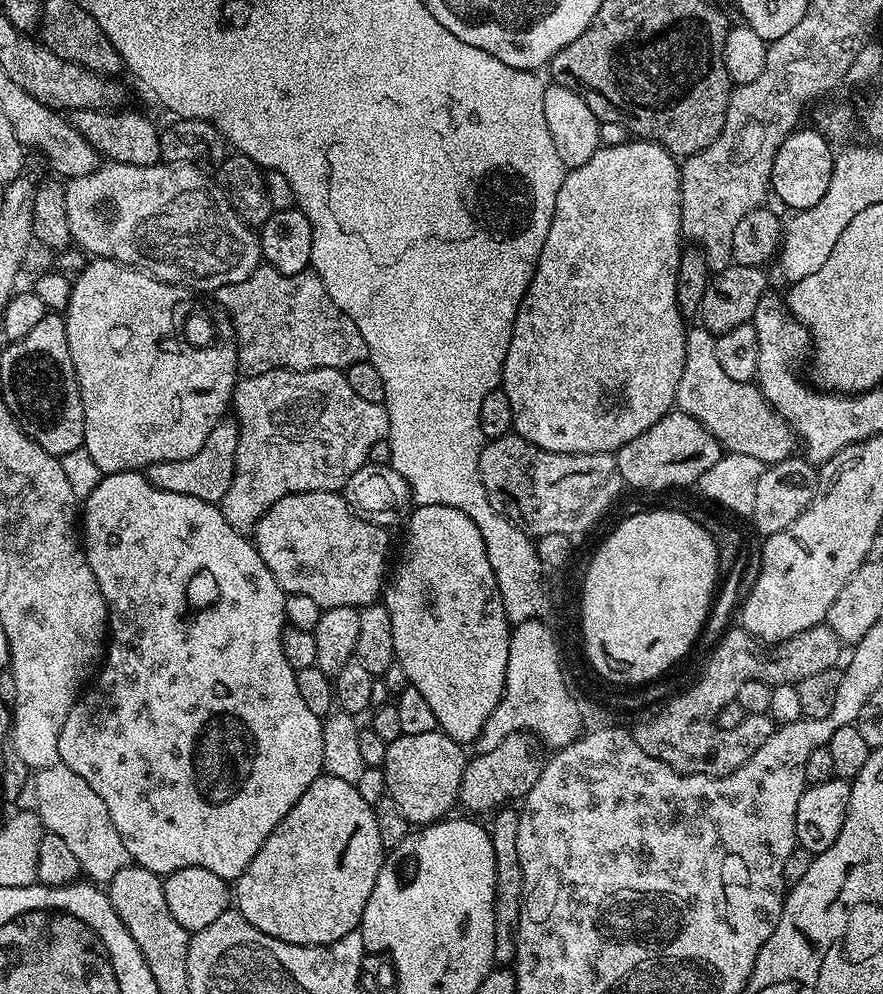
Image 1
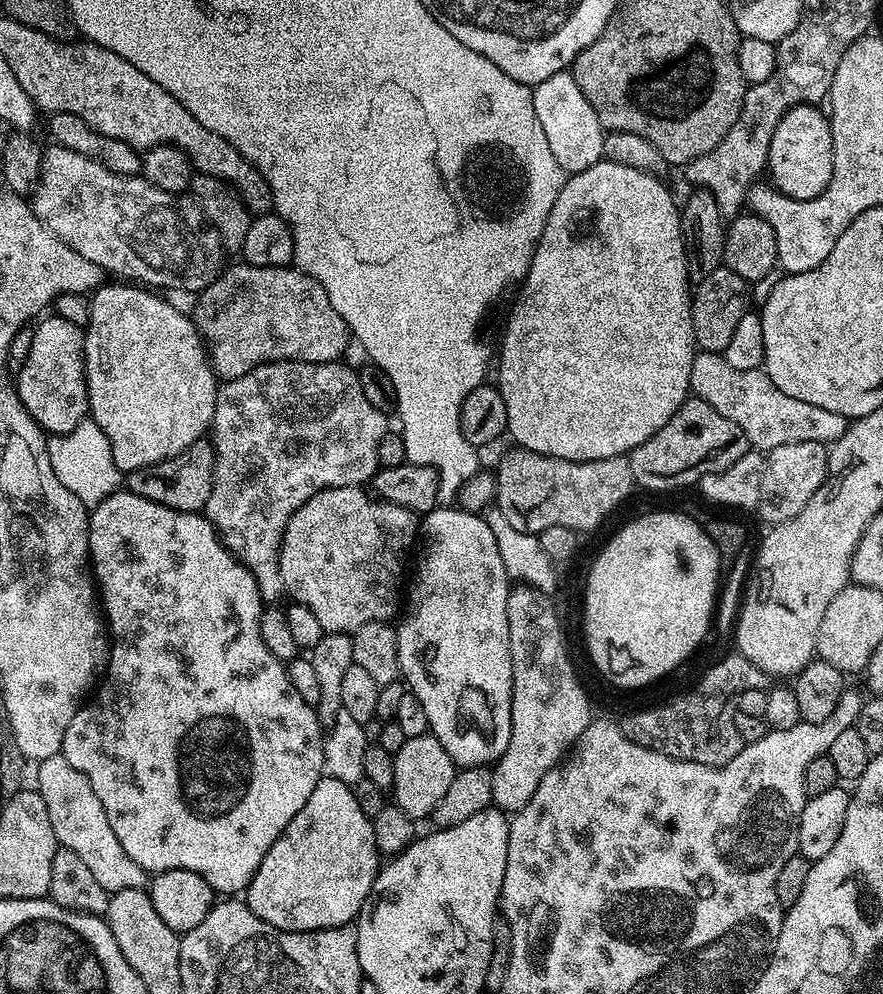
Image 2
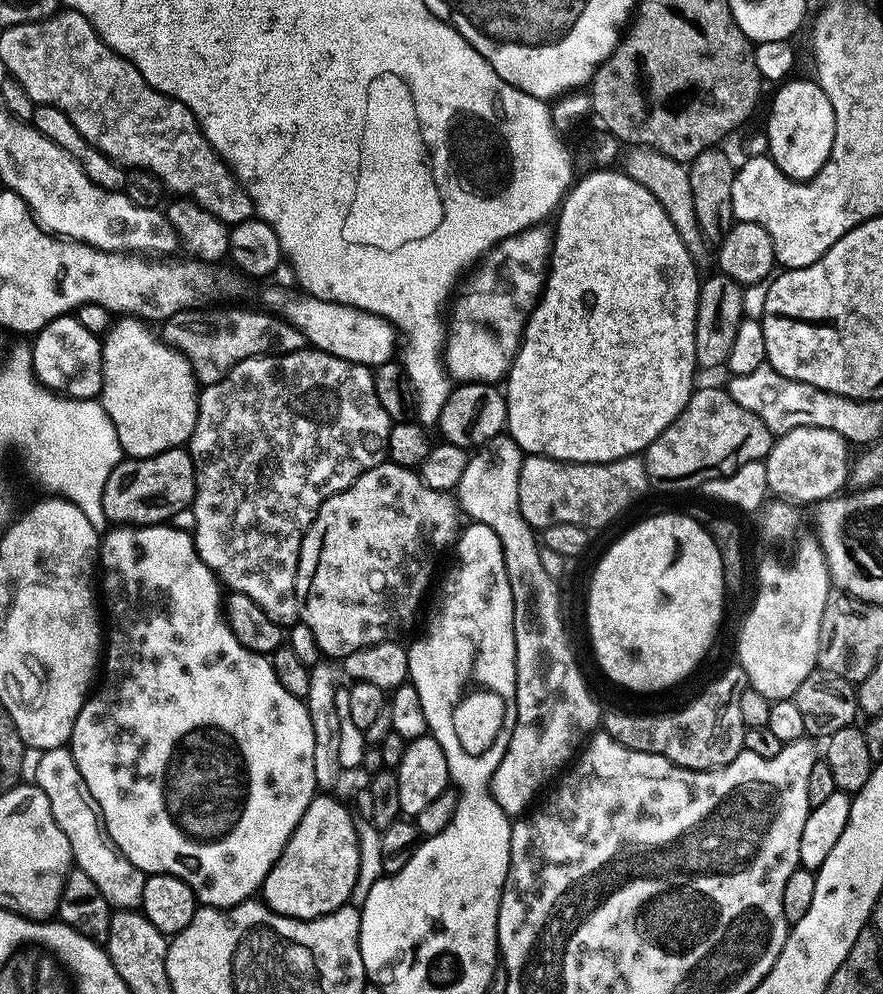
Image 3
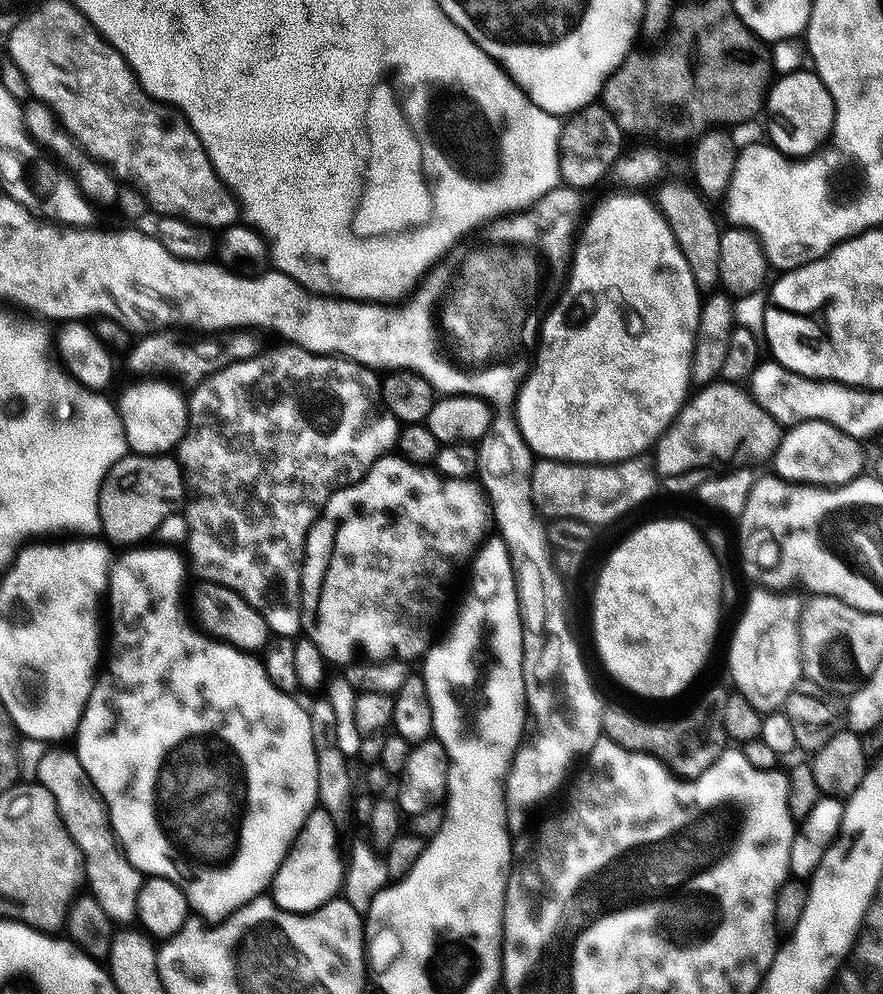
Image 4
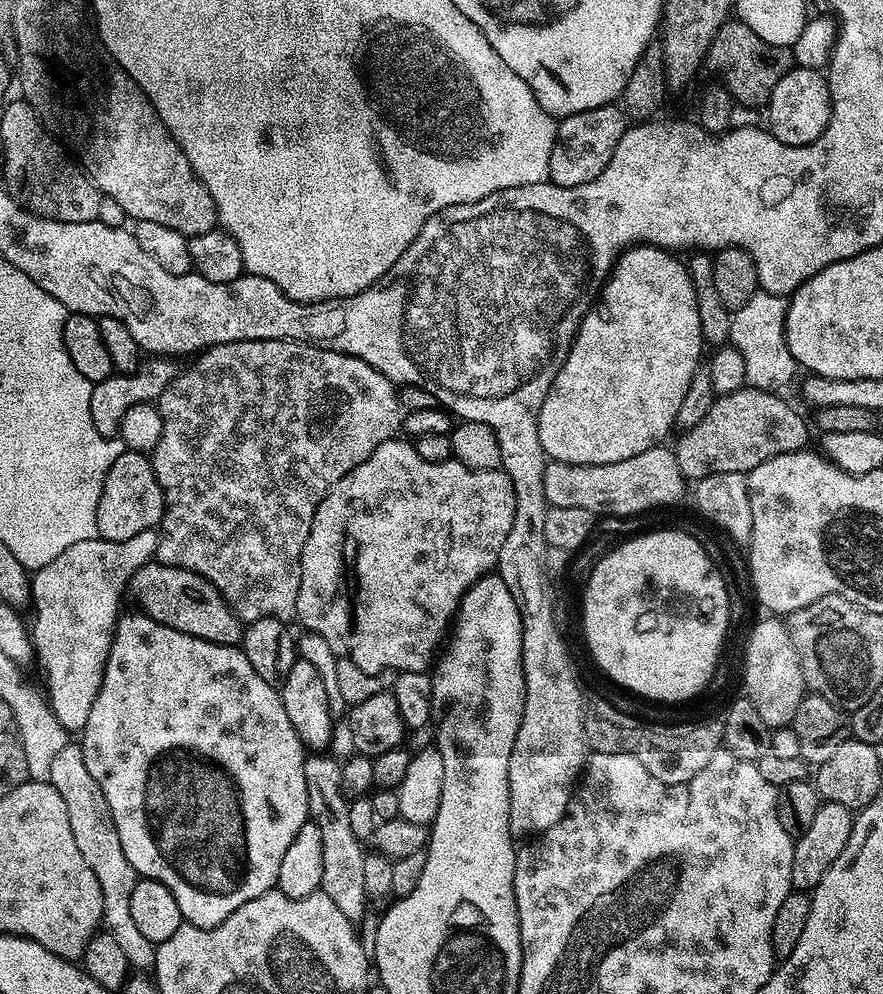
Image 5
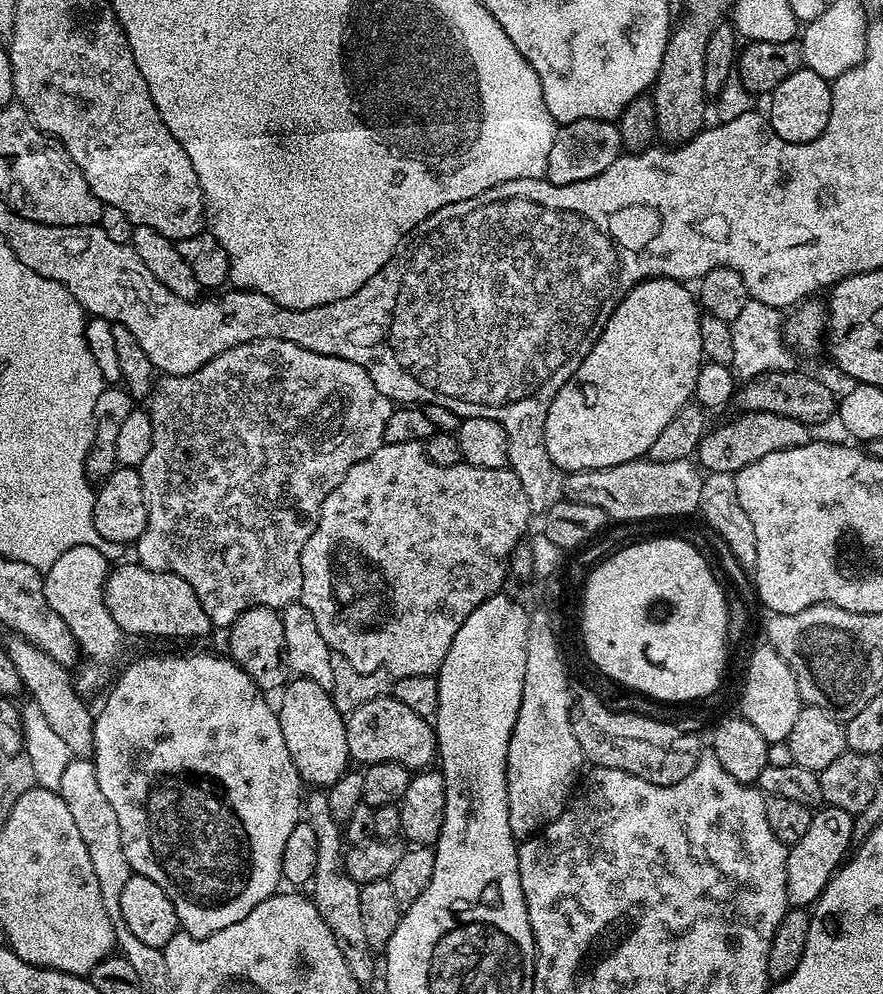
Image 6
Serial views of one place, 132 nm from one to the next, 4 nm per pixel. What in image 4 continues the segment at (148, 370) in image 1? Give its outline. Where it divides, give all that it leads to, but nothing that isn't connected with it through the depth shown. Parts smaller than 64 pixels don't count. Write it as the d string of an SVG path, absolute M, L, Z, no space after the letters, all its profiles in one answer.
M160 378L132 382L118 399L118 411L129 449L137 456L163 456L171 453L188 429L188 402L175 383Z

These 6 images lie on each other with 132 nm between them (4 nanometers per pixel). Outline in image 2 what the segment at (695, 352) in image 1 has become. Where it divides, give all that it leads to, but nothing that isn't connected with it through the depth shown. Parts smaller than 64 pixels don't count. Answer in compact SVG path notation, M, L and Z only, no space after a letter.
M697 351L692 369L690 370L690 392L695 399L710 402L722 418L730 418L746 434L749 445L756 450L769 450L787 443L816 442L825 446L835 444L838 438L844 436L848 429L849 417L834 414L831 410L822 410L822 406L810 406L810 402L798 402L798 398L790 398L790 394L782 394L774 382L770 382L767 372L760 368L754 370L734 370L730 362L724 360L719 352Z

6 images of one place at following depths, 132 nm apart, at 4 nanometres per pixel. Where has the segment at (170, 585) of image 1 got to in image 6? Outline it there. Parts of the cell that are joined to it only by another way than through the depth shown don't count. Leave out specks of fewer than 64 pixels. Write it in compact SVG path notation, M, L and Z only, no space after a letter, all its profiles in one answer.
M192 652L189 656L140 656L133 664L124 668L124 673L116 680L116 685L108 692L104 705L94 716L94 763L98 774L98 786L106 794L114 814L118 814L118 826L122 830L122 846L130 862L133 873L158 882L166 890L166 898L174 906L180 919L180 928L192 936L209 936L226 926L234 926L254 906L266 898L277 895L279 884L282 884L282 849L286 847L286 838L290 830L302 816L302 781L286 750L286 738L282 738L282 726L275 707L264 701L265 693L257 688L240 667L227 655L211 656L208 652Z

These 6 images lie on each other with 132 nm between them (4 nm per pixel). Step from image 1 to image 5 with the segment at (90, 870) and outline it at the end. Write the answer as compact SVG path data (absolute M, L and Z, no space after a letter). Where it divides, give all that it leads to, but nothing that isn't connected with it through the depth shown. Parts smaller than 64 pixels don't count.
M69 742L55 756L54 766L50 766L48 771L47 783L52 784L58 794L62 794L74 843L78 845L78 850L82 850L82 858L86 858L90 870L94 870L94 878L98 878L98 887L102 890L103 927L116 939L133 969L151 969L156 963L156 945L138 931L130 915L130 894L134 894L138 877L134 866L130 866L130 858L126 858L126 850L122 850L122 838L118 838L118 826L114 826L106 794L102 794L98 782L94 782L90 770L86 770L84 749L79 743Z

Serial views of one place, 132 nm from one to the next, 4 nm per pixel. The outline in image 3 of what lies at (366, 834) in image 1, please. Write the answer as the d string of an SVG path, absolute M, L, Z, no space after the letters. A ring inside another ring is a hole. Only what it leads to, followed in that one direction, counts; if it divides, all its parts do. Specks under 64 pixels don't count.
M318 794L306 806L306 814L294 826L278 862L266 874L262 900L273 912L313 920L338 910L353 898L356 879L360 876L360 836L352 821L354 812L332 794ZM349 808L349 809L348 809Z

